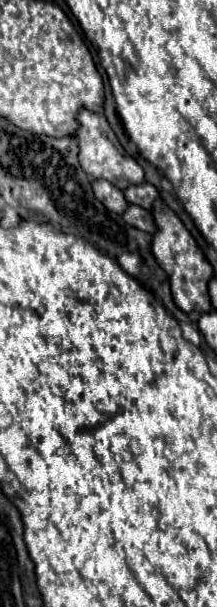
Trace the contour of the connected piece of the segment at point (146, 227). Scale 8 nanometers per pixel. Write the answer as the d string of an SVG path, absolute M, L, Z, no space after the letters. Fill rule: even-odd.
M129 205L121 217L123 217L123 221L125 221L127 225L133 225L133 227L145 231L145 233L153 233L153 231L155 231L151 213L149 213L147 209L139 207L139 205Z

